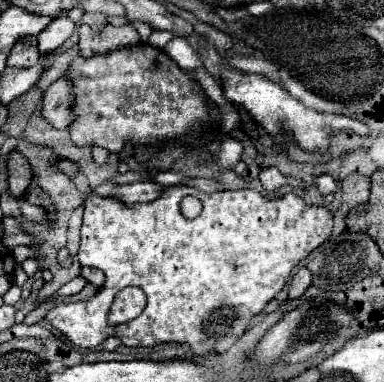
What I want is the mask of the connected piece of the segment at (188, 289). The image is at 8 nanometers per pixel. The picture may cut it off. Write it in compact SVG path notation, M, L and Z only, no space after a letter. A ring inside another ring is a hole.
M164 186L164 194L158 200L132 208L124 208L120 202L88 192L84 208L78 258L82 266L100 268L106 274L106 282L92 298L82 302L60 302L44 316L46 322L80 348L96 348L106 338L116 336L124 346L148 348L162 342L178 342L188 344L194 354L224 354L238 342L250 320L264 312L268 302L284 288L292 268L330 238L334 226L334 216L324 204L306 204L294 192L284 196L264 196L256 190L204 194L194 186ZM188 194L196 194L204 204L202 214L194 220L186 220L178 208L180 200ZM126 286L142 288L148 296L148 304L140 318L124 324L110 324L108 312L112 300L116 292Z

